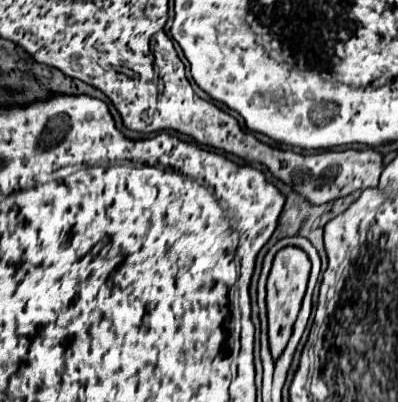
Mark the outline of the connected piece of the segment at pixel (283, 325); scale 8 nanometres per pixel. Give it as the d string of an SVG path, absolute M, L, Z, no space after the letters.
M285 246L277 252L275 260L273 260L273 268L269 272L266 285L266 307L267 316L269 316L269 344L271 344L271 354L273 358L277 358L295 324L297 312L301 308L301 300L305 296L305 288L307 288L307 278L309 278L309 270L311 270L311 260L307 256L307 252L303 252L299 246Z

